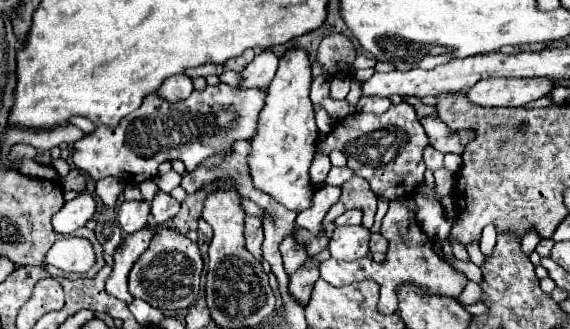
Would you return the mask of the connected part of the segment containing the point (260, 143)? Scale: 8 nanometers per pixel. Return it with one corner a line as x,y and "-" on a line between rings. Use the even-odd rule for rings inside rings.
292,49
288,51
278,65
276,77
272,79
270,87
268,87
268,95
266,95
266,103
264,109
258,115
258,125
256,125
256,135
254,139
250,139
250,153
248,153
248,169
250,169
250,177
252,177
252,185
256,189
260,189
262,193
270,195
276,203
284,205
290,211
304,211
312,205
312,197
316,193
316,185
310,181
310,163
314,159
316,153
316,139
318,139
318,127
314,121
314,109
312,109
312,101
310,101
310,83
312,83
312,75
310,75
310,61
306,51
302,49

